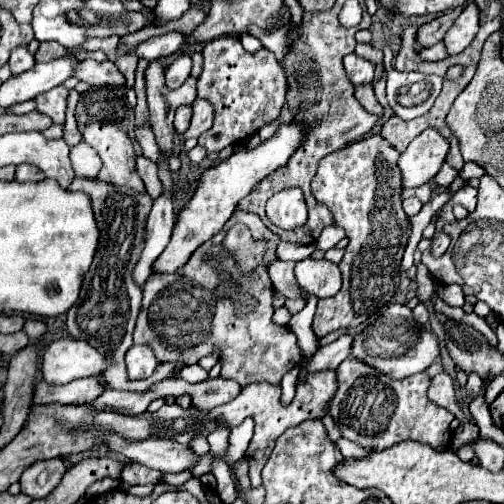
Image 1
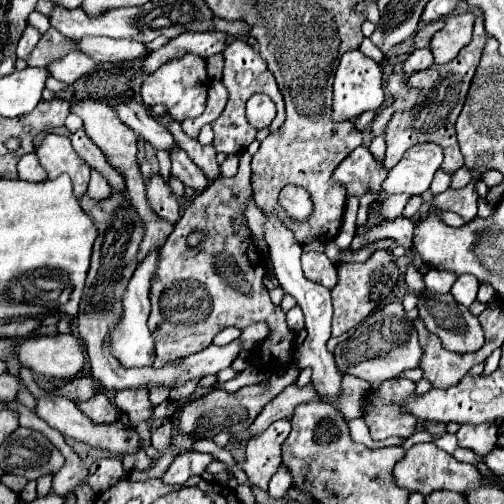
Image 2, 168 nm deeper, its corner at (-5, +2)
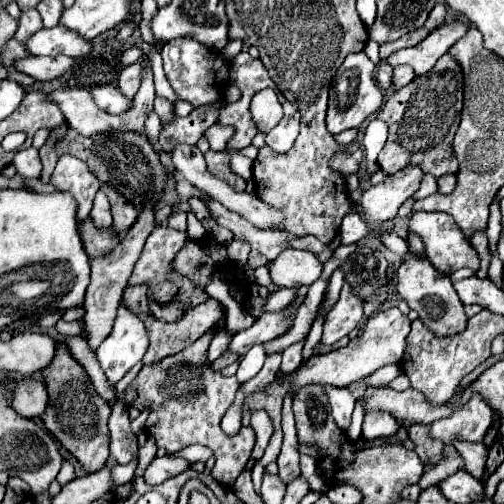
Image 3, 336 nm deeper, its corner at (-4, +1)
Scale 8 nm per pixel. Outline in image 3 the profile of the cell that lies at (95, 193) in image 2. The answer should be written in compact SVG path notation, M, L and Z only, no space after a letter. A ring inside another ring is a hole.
M102 191L96 193L94 197L94 207L92 207L92 213L90 217L94 219L94 225L98 225L100 229L102 227L110 227L112 225L112 213L110 213L110 203L106 199L106 195Z

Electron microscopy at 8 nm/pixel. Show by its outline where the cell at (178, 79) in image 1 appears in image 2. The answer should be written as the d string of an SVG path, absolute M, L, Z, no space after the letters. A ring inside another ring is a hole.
M181 56L181 58L169 60L157 72L149 74L143 82L141 94L143 94L143 102L147 106L165 104L167 110L169 110L169 116L173 120L181 122L185 118L197 118L205 110L207 82L209 82L209 76L207 76L205 58L201 58L201 56Z

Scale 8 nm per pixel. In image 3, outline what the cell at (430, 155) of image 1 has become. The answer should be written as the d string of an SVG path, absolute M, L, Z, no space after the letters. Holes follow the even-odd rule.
M410 163L400 173L388 175L386 181L366 189L360 203L366 219L374 223L384 223L392 219L398 207L418 191L422 177L422 167Z

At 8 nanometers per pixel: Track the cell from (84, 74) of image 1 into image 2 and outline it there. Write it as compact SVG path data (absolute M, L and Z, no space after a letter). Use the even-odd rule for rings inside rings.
M69 52L69 54L61 56L59 60L47 64L47 72L65 84L75 82L79 76L89 74L95 68L97 68L97 62L83 52Z

